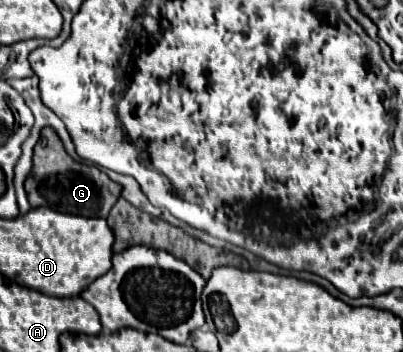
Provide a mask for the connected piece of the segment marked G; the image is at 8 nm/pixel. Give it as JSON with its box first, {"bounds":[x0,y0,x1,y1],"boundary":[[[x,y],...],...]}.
{"bounds":[25,127,121,219],"boundary":[[[51,127],[41,129],[41,139],[35,145],[35,153],[33,153],[33,169],[27,175],[25,189],[31,207],[51,207],[61,213],[103,217],[103,219],[107,217],[107,213],[121,195],[121,185],[111,181],[95,165],[85,165],[71,159]]]}

